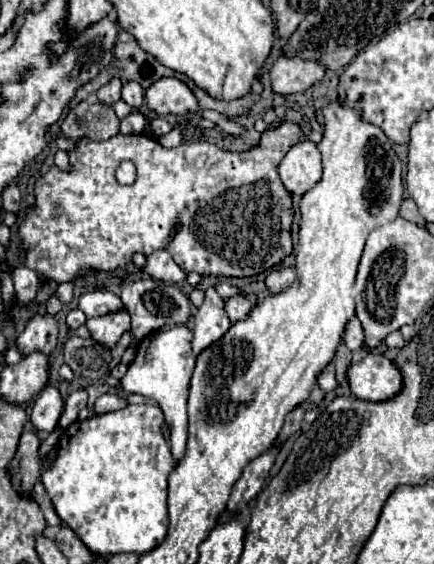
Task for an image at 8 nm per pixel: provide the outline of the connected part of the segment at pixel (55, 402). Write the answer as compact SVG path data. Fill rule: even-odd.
M52 385L46 387L46 389L34 399L34 405L32 405L30 421L32 421L34 429L50 433L50 431L58 425L62 407L64 407L64 401L62 401L62 397L60 397L60 391L58 391L56 387L52 387Z

